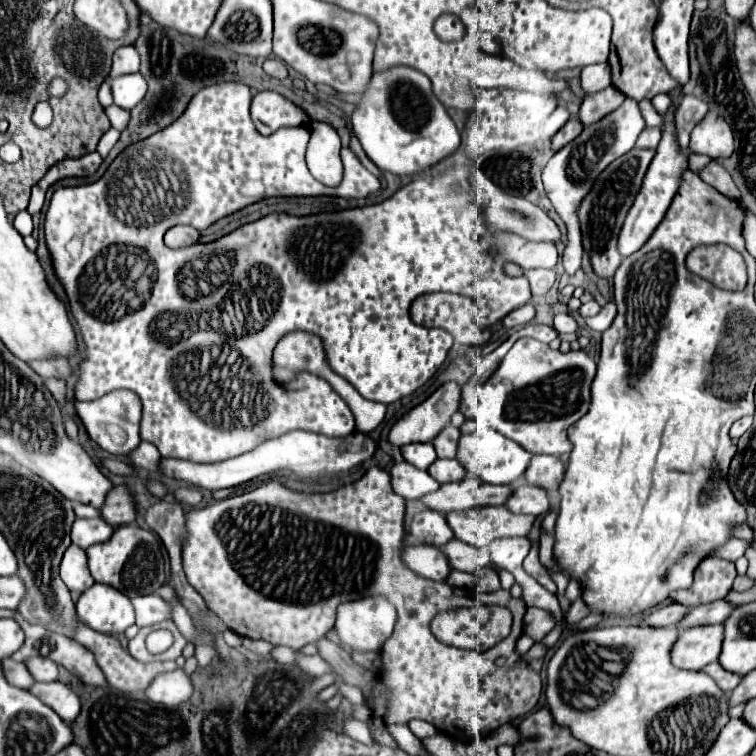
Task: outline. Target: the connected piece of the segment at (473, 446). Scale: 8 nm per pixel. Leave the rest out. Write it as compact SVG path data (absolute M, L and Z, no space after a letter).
M477 430L473 434L463 434L459 438L459 446L457 446L457 460L461 462L461 466L477 476L479 480L487 482L487 484L513 484L517 482L523 472L529 466L531 460L531 452L527 452L525 448L521 448L519 444L515 444L513 440L507 440L505 436L501 436L495 430Z

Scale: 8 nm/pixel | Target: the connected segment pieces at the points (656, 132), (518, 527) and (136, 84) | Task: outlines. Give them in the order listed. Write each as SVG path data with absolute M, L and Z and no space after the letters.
M645 128L637 138L637 148L657 148L661 140L661 128Z
M487 506L487 508L471 508L465 512L449 512L445 518L455 538L475 548L487 546L495 538L527 536L535 520L535 516L507 512L505 506Z
M127 74L111 80L111 90L113 90L115 104L125 110L131 110L145 98L147 82L141 74Z

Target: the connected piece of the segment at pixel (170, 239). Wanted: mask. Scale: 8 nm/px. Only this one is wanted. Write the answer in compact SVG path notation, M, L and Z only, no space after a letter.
M173 226L165 234L165 244L169 248L185 248L185 246L197 244L199 238L201 238L201 232L191 226Z

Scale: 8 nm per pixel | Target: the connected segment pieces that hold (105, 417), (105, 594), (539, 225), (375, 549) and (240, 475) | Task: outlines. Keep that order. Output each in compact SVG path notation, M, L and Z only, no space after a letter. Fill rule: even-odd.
M115 390L93 402L77 402L75 408L77 408L77 414L83 420L91 440L95 440L109 454L127 458L139 446L139 442L141 442L141 438L139 438L141 400L139 400L139 396L135 396L135 392Z
M93 584L81 594L77 616L83 624L103 634L125 632L135 622L131 600L107 584Z
M507 192L493 196L485 210L485 220L493 230L513 230L529 240L559 242L559 230L555 222L539 206Z
M371 466L357 482L347 484L347 486L341 486L339 490L325 492L325 494L295 492L295 490L289 490L281 480L269 480L269 482L265 482L263 486L259 486L259 488L255 488L251 492L245 492L245 494L239 494L239 496L231 496L231 498L225 498L221 502L213 502L211 506L205 506L201 510L187 512L187 542L185 542L185 548L183 548L183 568L185 568L185 574L187 574L189 584L195 586L197 592L203 596L207 608L213 610L213 612L217 612L217 616L233 632L237 632L239 636L245 636L245 638L267 640L271 644L289 646L293 650L299 650L301 646L311 644L311 642L323 638L333 628L333 624L335 624L335 610L337 610L339 604L349 602L349 600L357 600L361 596L373 596L373 594L387 596L397 606L399 619L397 619L392 635L387 638L387 642L381 648L381 656L383 656L383 664L385 664L383 682L389 686L389 696L387 696L389 698L389 708L387 708L387 714L385 714L385 724L409 724L411 720L417 718L417 720L425 720L429 724L435 724L439 728L439 732L443 732L443 734L447 734L449 730L469 730L475 736L483 736L485 732L493 732L493 730L497 730L503 724L509 724L509 722L513 722L517 718L523 718L525 714L529 714L535 708L535 704L539 702L539 696L541 696L541 678L539 678L539 674L533 668L529 668L529 664L523 662L523 658L515 652L515 644L517 644L517 640L523 634L523 616L525 616L525 610L527 610L525 604L523 604L523 600L521 598L515 600L511 596L499 600L499 594L501 592L485 594L485 604L501 602L501 604L505 604L513 612L513 630L507 636L507 648L503 650L501 644L499 644L499 654L491 654L491 658L485 658L479 652L463 650L463 648L455 648L455 646L447 646L447 644L439 642L433 636L431 628L429 628L435 612L451 610L451 604L447 604L447 602L469 602L469 596L465 596L461 590L449 586L447 582L433 582L433 580L425 580L425 578L413 576L413 572L409 568L405 568L403 562L399 566L393 560L395 550L399 552L399 548L401 548L401 540L403 540L403 532L405 532L403 530L403 518L405 518L405 500L393 492L391 482L389 482L389 474L385 470L381 470L381 468L377 468L377 466ZM227 512L229 512L229 542L225 538L225 526L223 526L223 522L227 518Z
M287 432L275 440L267 440L259 444L255 450L241 454L237 458L215 462L215 464L197 464L189 460L177 460L177 458L161 458L159 472L169 478L177 478L183 482L189 482L197 488L205 490L221 490L221 488L233 488L243 482L249 482L263 474L273 474L279 470L291 470L299 478L321 478L321 476L333 476L337 472L345 472L355 468L363 462L363 456L373 456L372 450L378 448L378 442L369 435L363 437L361 432L353 432L345 438L329 438L323 434L311 434L311 432Z

